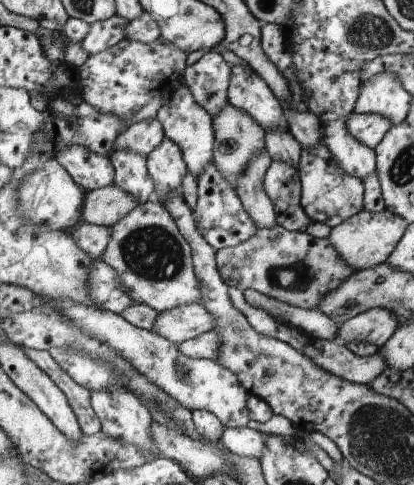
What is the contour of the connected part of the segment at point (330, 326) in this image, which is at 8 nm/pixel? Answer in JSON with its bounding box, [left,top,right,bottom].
[243,289,338,341]

